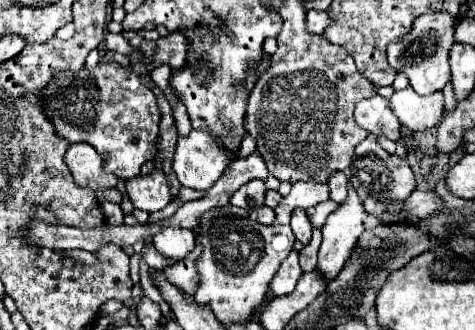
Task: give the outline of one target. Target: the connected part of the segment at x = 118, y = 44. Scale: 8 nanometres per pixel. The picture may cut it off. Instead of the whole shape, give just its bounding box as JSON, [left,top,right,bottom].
[104,32,138,58]

